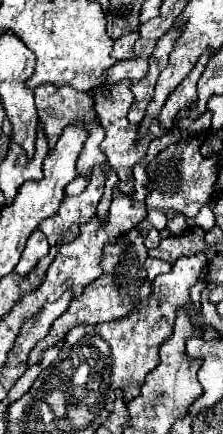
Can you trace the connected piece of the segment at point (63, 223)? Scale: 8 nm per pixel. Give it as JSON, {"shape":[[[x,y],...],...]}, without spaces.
{"shape":[[[108,164],[92,170],[90,184],[86,190],[74,198],[66,198],[56,212],[56,216],[44,220],[38,228],[46,234],[48,244],[56,246],[56,242],[66,244],[74,240],[79,234],[79,228],[96,214],[96,206],[104,192],[104,182],[108,174]]]}

